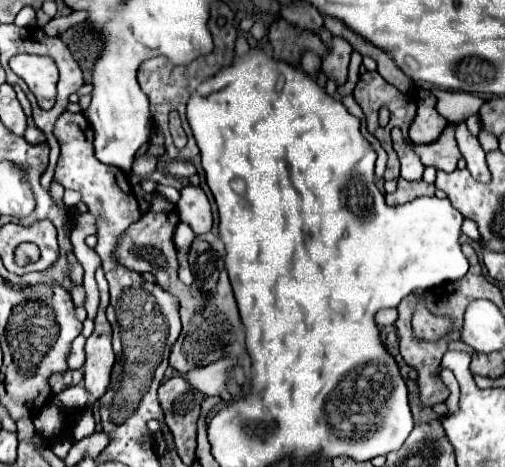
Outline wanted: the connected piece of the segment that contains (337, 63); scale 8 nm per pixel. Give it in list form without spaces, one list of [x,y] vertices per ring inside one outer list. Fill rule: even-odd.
[[[333,37],[329,53],[323,57],[321,69],[325,71],[327,77],[333,77],[339,85],[347,81],[347,67],[349,67],[351,51],[353,51],[351,45],[343,37]]]

